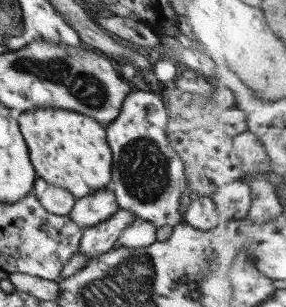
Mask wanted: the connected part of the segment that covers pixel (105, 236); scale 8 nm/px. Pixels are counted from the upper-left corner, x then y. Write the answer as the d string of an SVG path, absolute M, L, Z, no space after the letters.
M117 208L115 213L94 228L82 231L76 255L82 255L87 261L108 252L116 244L121 230L135 218L127 210Z

